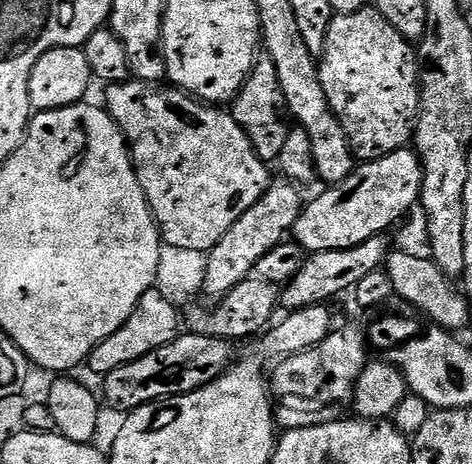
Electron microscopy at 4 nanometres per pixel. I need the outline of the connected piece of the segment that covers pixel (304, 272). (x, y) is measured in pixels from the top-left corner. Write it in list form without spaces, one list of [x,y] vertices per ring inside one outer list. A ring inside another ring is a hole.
[[[377,234],[364,244],[356,244],[356,248],[347,250],[324,250],[311,253],[307,257],[306,263],[296,272],[296,276],[291,282],[285,283],[284,293],[280,302],[287,311],[308,308],[309,306],[321,306],[329,303],[329,298],[334,298],[337,294],[353,291],[364,276],[369,276],[372,272],[383,269],[386,264],[386,257],[392,252],[389,237],[386,234]]]

